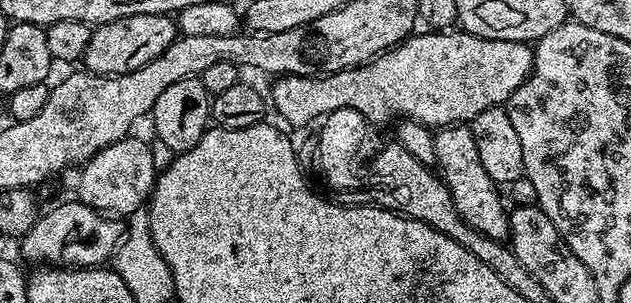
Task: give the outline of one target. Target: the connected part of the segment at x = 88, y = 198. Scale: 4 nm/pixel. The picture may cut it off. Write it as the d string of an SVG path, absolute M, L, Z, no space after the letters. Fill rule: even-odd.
M133 137L120 138L80 167L81 179L77 182L76 194L80 202L100 210L106 216L128 216L148 203L159 171L152 163L148 141Z

